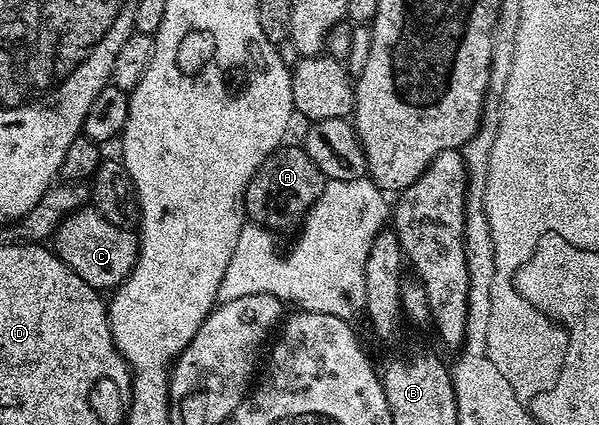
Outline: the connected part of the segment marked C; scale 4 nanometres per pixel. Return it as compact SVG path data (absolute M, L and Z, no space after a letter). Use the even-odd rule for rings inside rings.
M91 205L78 208L62 220L58 229L52 234L50 247L71 271L78 273L78 277L82 277L82 281L86 281L86 285L90 285L95 291L101 293L111 292L123 283L124 278L134 269L136 258L140 252L138 235L135 230L114 225L114 221L106 221L106 217L102 217L102 213L98 213L96 208Z

